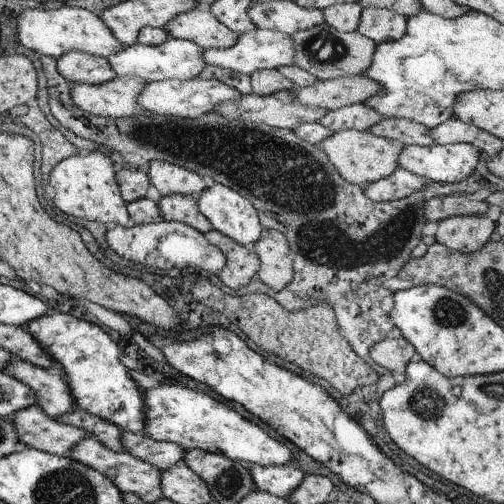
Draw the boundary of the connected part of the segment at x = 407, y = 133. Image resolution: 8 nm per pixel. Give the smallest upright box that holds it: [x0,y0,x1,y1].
[369,118,435,146]

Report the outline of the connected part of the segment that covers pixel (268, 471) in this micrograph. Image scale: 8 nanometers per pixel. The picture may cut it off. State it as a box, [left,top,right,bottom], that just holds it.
[248,464,305,498]

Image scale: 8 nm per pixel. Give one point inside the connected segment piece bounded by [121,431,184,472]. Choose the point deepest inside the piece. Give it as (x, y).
(162, 454)

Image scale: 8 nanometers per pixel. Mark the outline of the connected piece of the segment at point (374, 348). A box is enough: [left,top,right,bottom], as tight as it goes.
[369,335,417,374]

